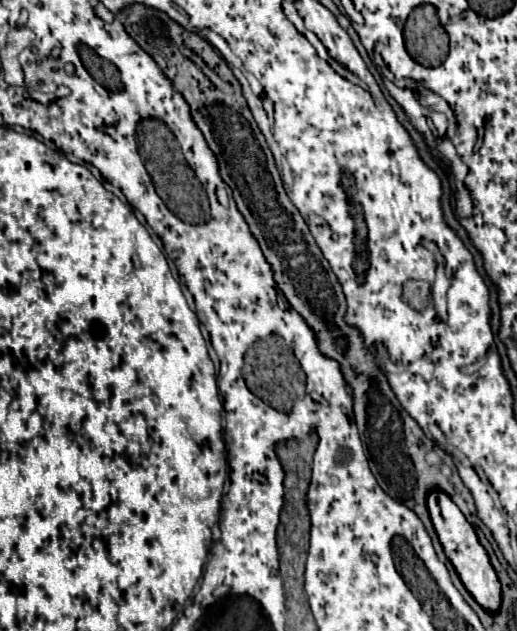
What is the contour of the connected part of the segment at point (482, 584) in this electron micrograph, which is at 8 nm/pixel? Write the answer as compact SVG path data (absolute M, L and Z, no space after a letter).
M430 490L428 496L426 496L426 504L428 504L428 512L430 512L432 524L436 528L436 534L440 538L442 546L444 546L444 552L450 558L450 562L454 564L454 568L456 568L462 584L466 586L466 590L486 610L498 610L498 606L500 606L500 582L498 582L498 576L496 576L496 572L490 564L486 550L478 542L478 536L476 536L474 528L470 526L470 522L464 518L464 514L452 502L452 498L442 490Z

